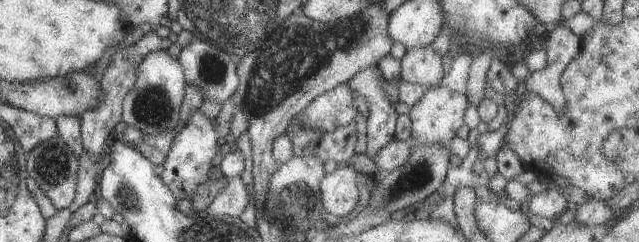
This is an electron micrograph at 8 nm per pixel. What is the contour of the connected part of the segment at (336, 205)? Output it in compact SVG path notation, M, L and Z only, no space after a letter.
M347 163L344 168L335 168L319 182L319 195L324 210L330 216L344 217L356 205L358 189L357 172Z

